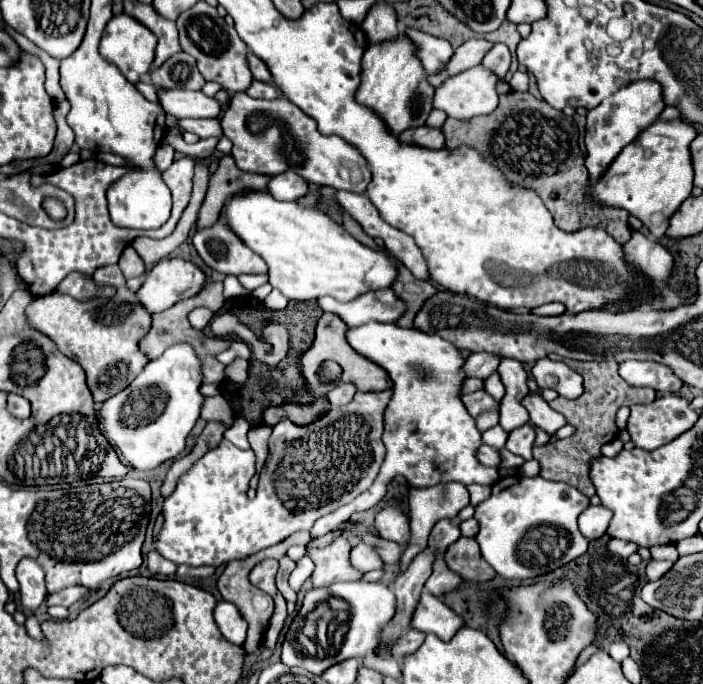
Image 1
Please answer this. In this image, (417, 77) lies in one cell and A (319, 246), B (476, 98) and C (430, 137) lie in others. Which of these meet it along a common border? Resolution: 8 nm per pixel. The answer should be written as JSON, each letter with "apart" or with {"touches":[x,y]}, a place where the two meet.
{"A":"apart","B":{"touches":[432,98]},"C":{"touches":[412,127]}}

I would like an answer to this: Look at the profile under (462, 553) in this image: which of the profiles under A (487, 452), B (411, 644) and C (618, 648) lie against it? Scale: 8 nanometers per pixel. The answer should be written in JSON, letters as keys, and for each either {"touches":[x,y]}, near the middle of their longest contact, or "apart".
{"A":"apart","B":"apart","C":"apart"}

